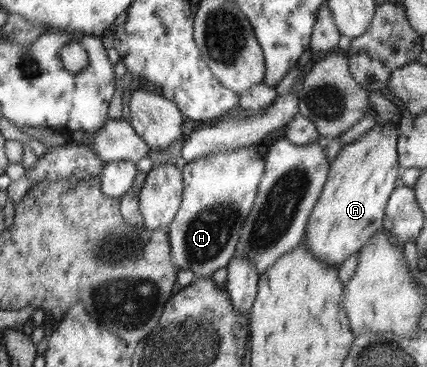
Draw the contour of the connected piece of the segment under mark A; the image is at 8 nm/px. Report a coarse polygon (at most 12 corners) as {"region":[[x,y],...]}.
{"region":[[399,126],[346,144],[304,239],[340,268],[383,231]]}

